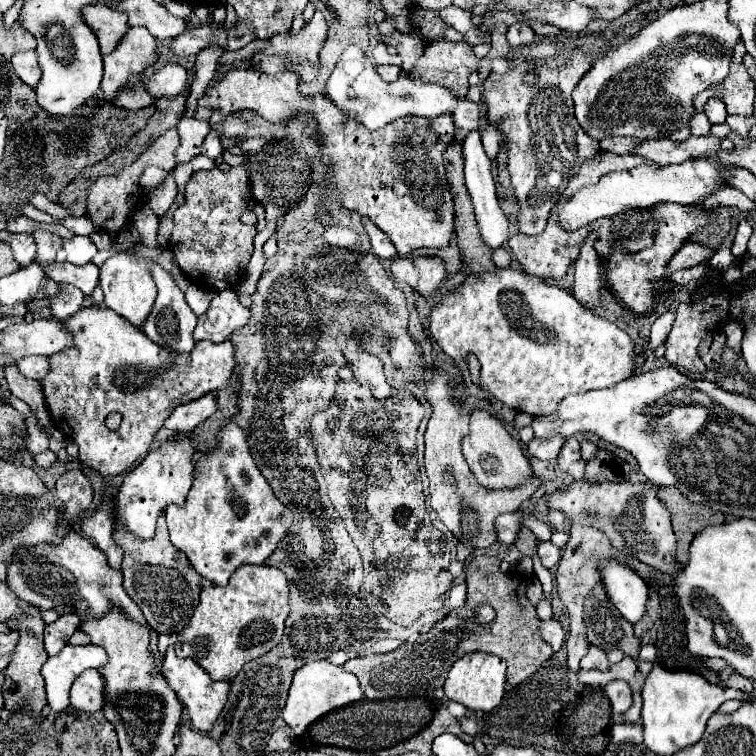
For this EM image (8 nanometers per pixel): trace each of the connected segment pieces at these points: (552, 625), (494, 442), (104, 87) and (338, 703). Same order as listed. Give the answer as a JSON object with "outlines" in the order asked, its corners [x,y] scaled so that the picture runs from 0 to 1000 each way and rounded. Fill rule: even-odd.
{"outlines":[[[[728,819],[728,821],[714,821],[712,832],[714,832],[714,843],[717,843],[733,861],[738,861],[738,858],[743,856],[743,851],[746,851],[746,835],[743,835],[743,829],[741,829],[738,821],[733,821],[733,819]]],[[[627,544],[624,546],[624,575],[619,575],[611,583],[611,594],[614,594],[614,604],[619,610],[622,623],[627,626],[632,642],[643,644],[643,647],[675,647],[675,644],[688,644],[690,639],[696,639],[696,634],[701,634],[701,628],[706,628],[701,610],[696,607],[690,589],[669,570],[667,560],[659,557],[653,549],[648,549],[646,544]],[[643,602],[653,602],[659,607],[659,620],[656,626],[646,628],[638,618],[635,610]]],[[[169,36],[153,67],[138,75],[138,102],[132,110],[135,128],[148,136],[153,123],[169,112],[175,99],[185,99],[204,89],[209,78],[209,57],[196,38]]],[[[410,874],[389,890],[389,901],[386,901],[384,919],[373,940],[373,948],[392,972],[399,972],[426,946],[437,943],[439,938],[455,935],[460,930],[476,927],[476,925],[479,925],[479,909],[471,893],[455,888],[447,880],[439,880],[437,874]]]]}

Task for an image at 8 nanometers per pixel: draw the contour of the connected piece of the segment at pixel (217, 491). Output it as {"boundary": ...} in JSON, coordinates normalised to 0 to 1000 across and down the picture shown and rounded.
{"boundary":[[[299,560],[291,570],[291,586],[286,594],[267,594],[262,602],[262,620],[259,634],[254,639],[254,647],[249,652],[249,660],[241,671],[222,671],[220,673],[220,692],[225,702],[225,718],[246,731],[254,750],[272,766],[278,766],[283,774],[299,774],[304,769],[304,761],[323,745],[347,747],[365,726],[368,716],[381,702],[389,679],[373,668],[365,655],[360,652],[360,644],[333,610],[325,573],[310,562]]]}

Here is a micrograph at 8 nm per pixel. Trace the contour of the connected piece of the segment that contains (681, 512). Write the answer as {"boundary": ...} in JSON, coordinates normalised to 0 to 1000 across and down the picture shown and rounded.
{"boundary":[[[873,644],[870,660],[886,673],[889,679],[889,697],[897,710],[897,742],[902,747],[910,745],[910,724],[921,705],[939,694],[955,694],[958,681],[942,676],[934,668],[913,665],[897,647],[892,644]]]}

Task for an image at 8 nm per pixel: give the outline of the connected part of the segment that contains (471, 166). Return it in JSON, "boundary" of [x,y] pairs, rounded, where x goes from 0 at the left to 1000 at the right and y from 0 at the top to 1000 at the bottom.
{"boundary":[[[619,173],[614,189],[611,189],[611,208],[614,208],[614,226],[616,226],[616,245],[630,276],[630,290],[638,306],[638,316],[643,324],[651,329],[659,329],[667,324],[672,316],[672,290],[664,282],[659,263],[656,263],[656,247],[653,247],[653,234],[651,234],[651,210],[643,205],[638,187],[635,187],[635,173]]]}

